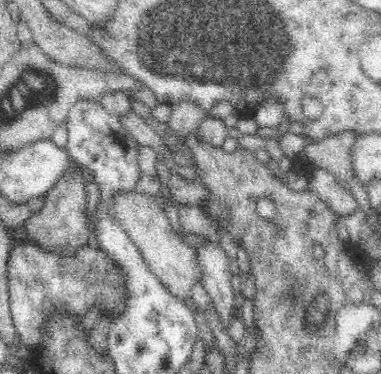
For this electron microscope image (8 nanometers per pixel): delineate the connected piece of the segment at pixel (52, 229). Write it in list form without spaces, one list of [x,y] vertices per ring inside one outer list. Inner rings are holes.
[[[77,173],[63,176],[44,196],[42,207],[21,225],[29,242],[45,253],[59,253],[63,257],[73,257],[87,249],[90,246],[90,228],[86,219],[85,199],[85,185],[81,177]]]

